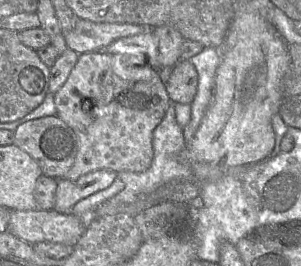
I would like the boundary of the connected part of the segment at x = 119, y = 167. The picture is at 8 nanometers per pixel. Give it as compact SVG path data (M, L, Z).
M104 50L80 54L68 79L54 94L56 115L75 132L79 142L74 164L64 175L65 179L76 180L84 174L101 169L116 173L143 172L150 167L153 160L153 132L163 120L170 105L165 84L160 80L156 69L145 70L147 77L143 81L124 80L113 71L112 59L113 55Z

